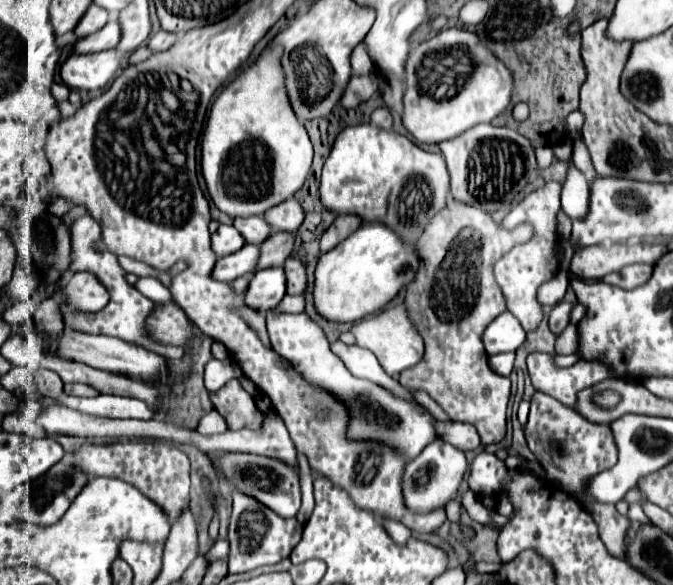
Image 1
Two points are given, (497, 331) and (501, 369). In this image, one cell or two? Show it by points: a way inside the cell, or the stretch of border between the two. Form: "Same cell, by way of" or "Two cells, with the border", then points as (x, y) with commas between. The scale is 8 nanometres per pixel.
Two cells, with the border (489, 356), (494, 356), (501, 353), (516, 352)

